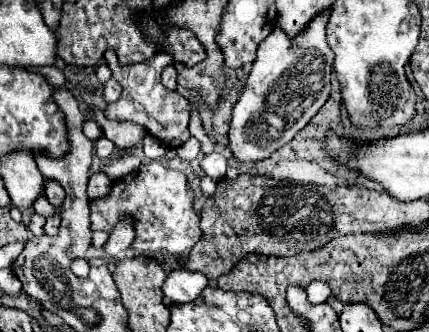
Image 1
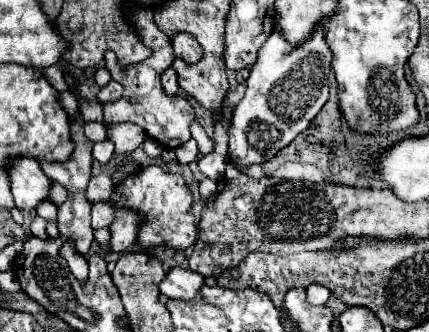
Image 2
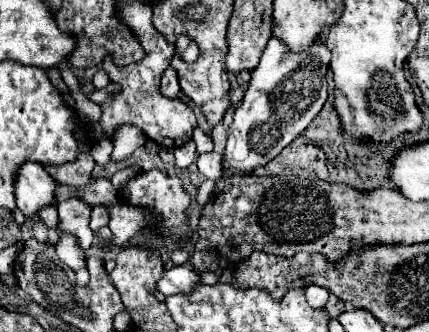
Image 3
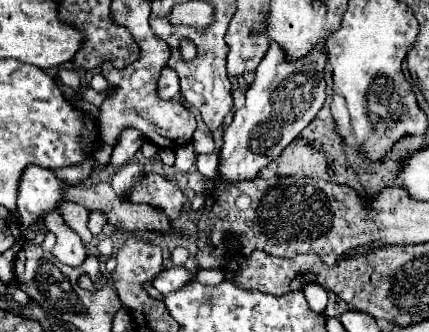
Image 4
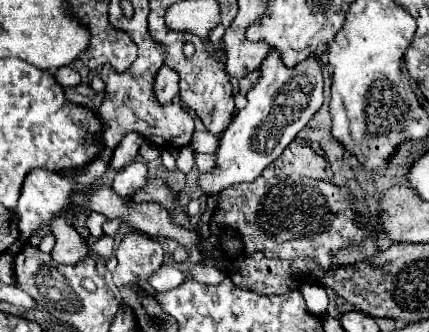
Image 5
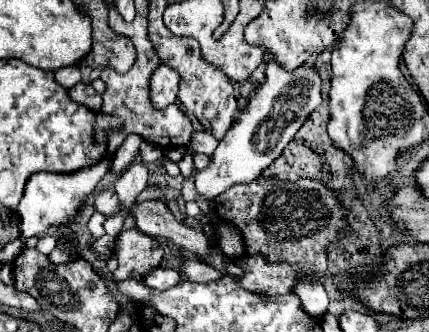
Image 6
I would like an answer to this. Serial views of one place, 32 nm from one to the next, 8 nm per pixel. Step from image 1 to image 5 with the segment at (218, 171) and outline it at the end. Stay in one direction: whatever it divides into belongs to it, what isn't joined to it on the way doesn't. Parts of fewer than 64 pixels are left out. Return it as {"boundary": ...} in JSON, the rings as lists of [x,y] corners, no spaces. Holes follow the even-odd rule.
{"boundary":[[[196,154],[194,158],[196,158],[196,168],[198,168],[200,172],[208,172],[208,170],[212,170],[214,160],[216,160],[214,154]]]}

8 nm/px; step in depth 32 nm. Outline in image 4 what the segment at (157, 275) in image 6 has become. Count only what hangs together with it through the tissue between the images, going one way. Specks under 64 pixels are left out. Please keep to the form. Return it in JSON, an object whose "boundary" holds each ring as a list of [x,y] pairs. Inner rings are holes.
{"boundary":[[[164,268],[160,272],[160,276],[156,276],[156,280],[152,280],[152,286],[160,294],[170,294],[174,290],[180,290],[190,280],[194,280],[190,270],[184,270],[184,268]]]}

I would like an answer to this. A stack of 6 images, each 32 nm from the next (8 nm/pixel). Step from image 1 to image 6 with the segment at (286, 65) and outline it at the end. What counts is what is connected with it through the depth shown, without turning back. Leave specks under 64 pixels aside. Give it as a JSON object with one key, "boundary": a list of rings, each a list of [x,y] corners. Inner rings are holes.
{"boundary":[[[270,58],[266,68],[266,82],[260,84],[252,94],[246,110],[242,110],[240,118],[234,122],[234,126],[210,156],[210,164],[196,172],[194,186],[198,194],[206,200],[214,200],[234,184],[256,180],[262,170],[280,156],[298,128],[306,122],[308,114],[320,104],[320,76],[316,70],[306,70],[304,66],[300,66],[294,72],[286,72]]]}

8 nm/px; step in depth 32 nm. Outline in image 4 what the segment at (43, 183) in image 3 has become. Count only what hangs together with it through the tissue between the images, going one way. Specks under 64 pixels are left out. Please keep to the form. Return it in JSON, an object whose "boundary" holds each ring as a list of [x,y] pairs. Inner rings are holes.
{"boundary":[[[30,166],[24,170],[20,190],[18,190],[18,214],[20,228],[30,230],[42,224],[42,218],[58,210],[64,202],[64,192],[70,184],[60,180],[52,170],[40,166]]]}

